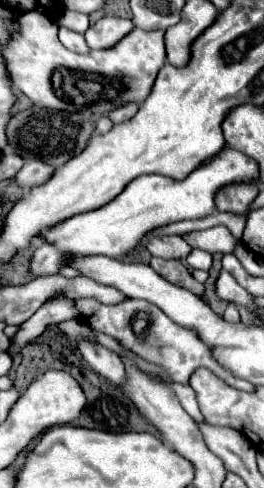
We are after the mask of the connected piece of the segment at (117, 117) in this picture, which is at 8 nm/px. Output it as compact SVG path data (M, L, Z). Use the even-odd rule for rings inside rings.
M126 104L126 106L122 106L122 108L112 110L108 116L110 116L110 120L112 120L114 124L122 124L122 122L128 122L136 112L138 112L138 104Z

